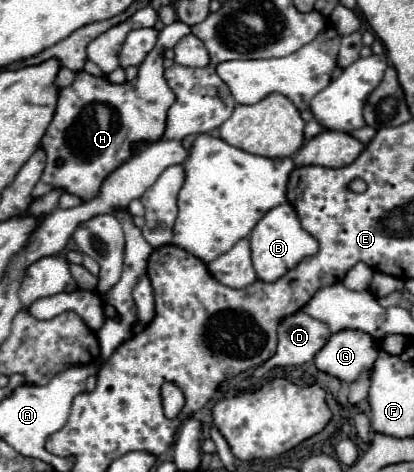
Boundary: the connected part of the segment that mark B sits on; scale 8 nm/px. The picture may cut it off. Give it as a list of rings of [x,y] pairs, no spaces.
[[[289,202],[271,208],[253,228],[249,242],[251,242],[251,260],[253,260],[257,278],[261,278],[265,282],[275,282],[289,268],[297,266],[301,262],[301,258],[317,252],[317,240],[301,228],[297,212]]]

